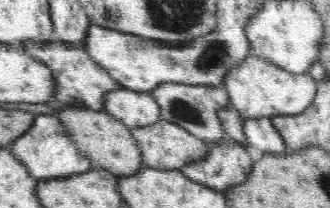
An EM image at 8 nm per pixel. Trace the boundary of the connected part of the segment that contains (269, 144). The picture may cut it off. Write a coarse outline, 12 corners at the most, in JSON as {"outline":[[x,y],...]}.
{"outline":[[246,118],[248,144],[264,154],[286,154],[271,118]]}

